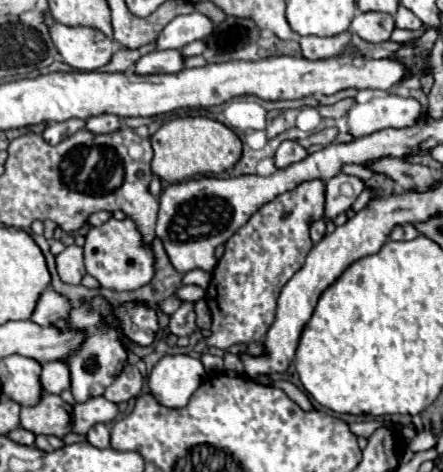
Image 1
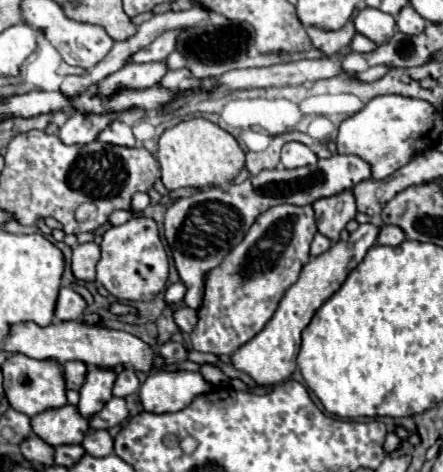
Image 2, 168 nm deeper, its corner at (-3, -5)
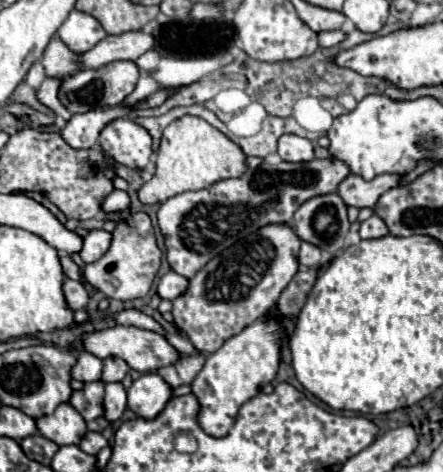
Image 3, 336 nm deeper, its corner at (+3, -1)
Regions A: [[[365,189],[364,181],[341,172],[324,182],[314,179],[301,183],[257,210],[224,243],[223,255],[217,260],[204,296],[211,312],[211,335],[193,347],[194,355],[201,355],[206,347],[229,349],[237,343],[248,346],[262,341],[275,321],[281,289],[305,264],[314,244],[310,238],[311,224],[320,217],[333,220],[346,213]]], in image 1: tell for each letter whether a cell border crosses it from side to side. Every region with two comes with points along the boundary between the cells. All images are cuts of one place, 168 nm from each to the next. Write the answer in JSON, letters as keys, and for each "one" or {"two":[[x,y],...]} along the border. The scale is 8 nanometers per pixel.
{"A":{"two":[[324,182],[324,199],[323,216]]}}

